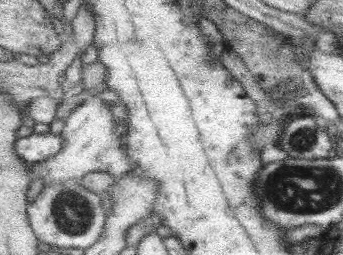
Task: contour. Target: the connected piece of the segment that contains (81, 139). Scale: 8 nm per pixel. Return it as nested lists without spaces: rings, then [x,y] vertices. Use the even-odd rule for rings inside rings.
[[[88,97],[65,118],[60,135],[64,137],[64,147],[53,158],[42,163],[31,164],[33,177],[42,178],[44,187],[54,182],[80,179],[92,172],[109,172],[117,178],[124,177],[132,170],[132,160],[124,151],[122,136],[115,133],[115,126],[121,122],[111,114],[112,102],[99,97]]]

